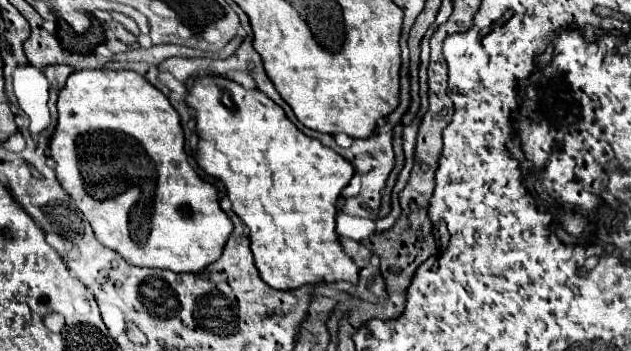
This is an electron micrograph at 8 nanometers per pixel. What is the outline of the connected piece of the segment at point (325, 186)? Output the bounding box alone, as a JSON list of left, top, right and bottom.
[186,76,358,290]

